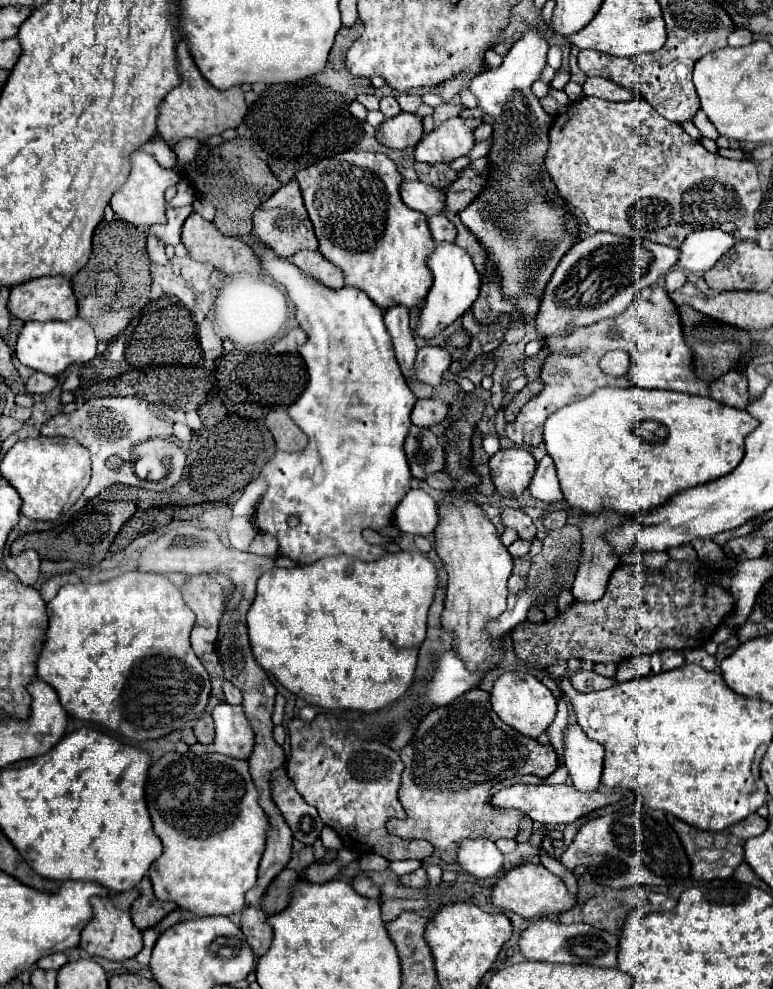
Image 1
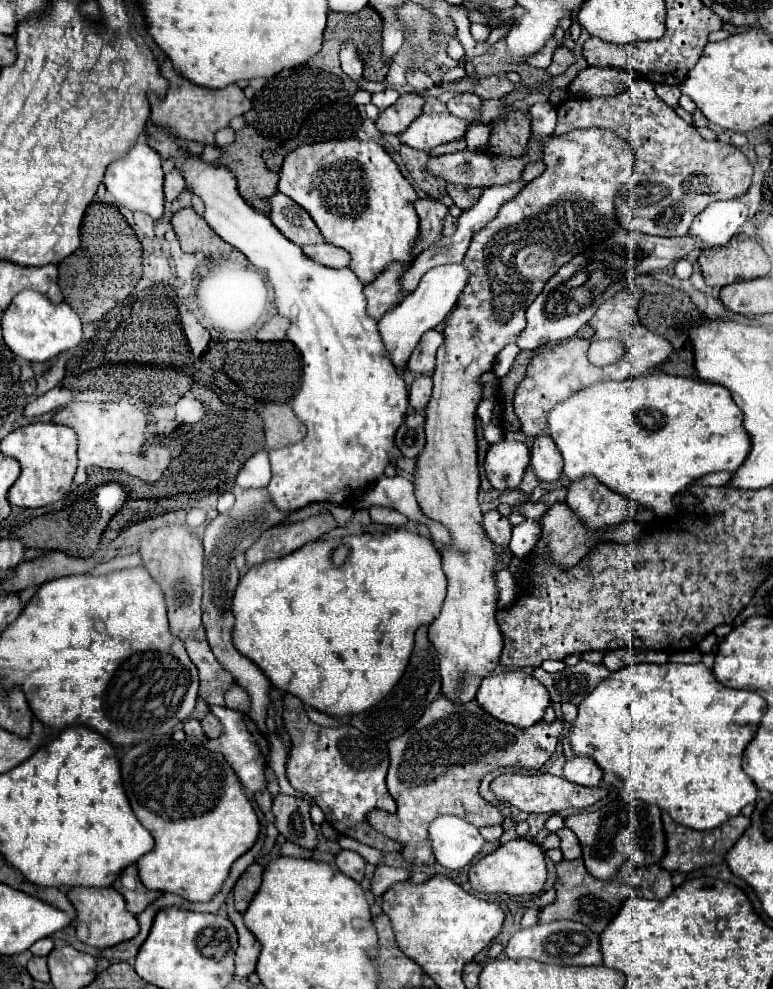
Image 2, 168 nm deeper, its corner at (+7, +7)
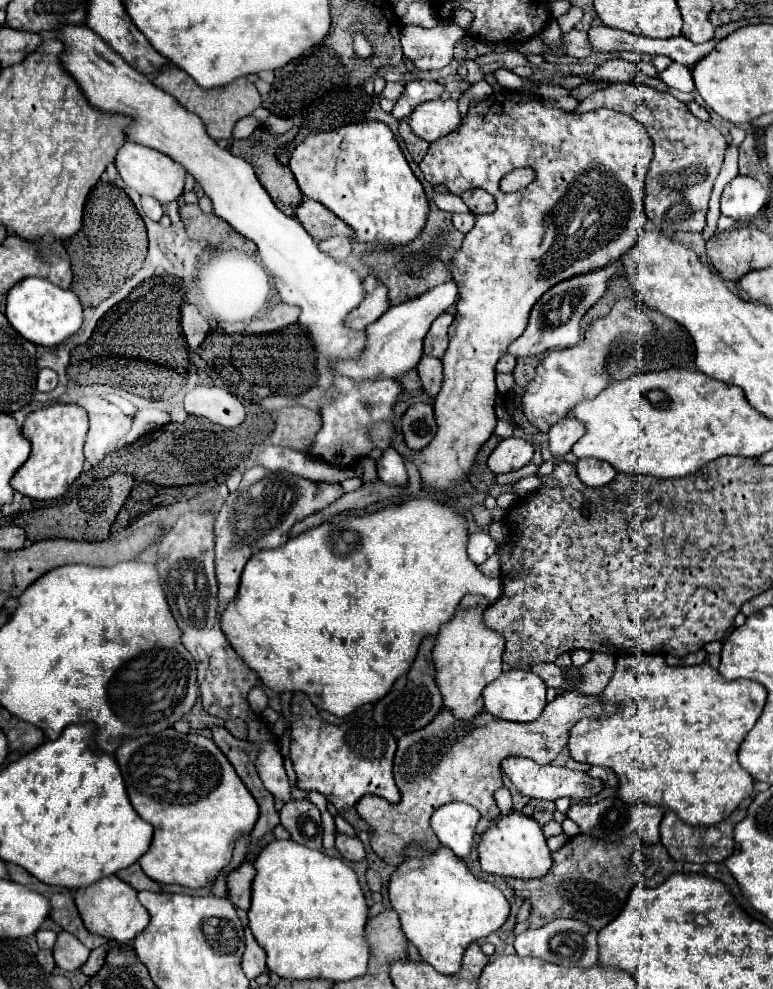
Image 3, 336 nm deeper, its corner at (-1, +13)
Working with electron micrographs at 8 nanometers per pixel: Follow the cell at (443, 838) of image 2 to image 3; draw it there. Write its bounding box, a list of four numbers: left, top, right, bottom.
[430,803,480,859]

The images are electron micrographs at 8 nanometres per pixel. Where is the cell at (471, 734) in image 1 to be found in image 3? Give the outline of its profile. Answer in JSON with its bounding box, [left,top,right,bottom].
[356,693,616,867]

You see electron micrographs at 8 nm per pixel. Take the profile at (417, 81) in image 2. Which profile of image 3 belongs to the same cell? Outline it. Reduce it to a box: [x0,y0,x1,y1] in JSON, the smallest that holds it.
[400,23,464,71]

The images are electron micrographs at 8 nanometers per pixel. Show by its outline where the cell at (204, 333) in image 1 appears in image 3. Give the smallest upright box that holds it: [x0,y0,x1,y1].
[182,303,210,351]

